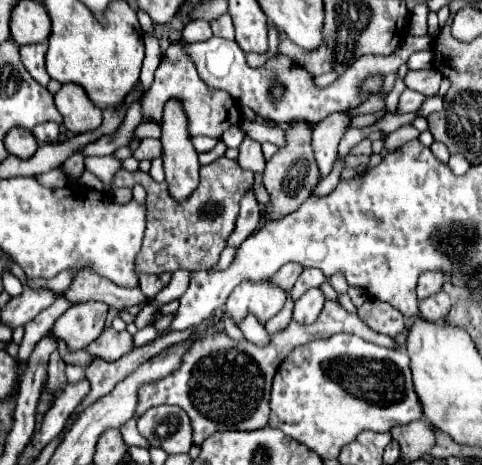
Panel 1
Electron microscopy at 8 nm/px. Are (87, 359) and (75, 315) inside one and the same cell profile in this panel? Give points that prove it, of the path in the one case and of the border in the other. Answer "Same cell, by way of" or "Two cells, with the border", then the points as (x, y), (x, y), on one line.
Two cells, with the border (58, 338), (61, 338), (62, 340), (64, 340), (64, 342), (66, 342), (67, 351), (70, 351), (71, 353), (74, 353), (78, 350), (86, 349)

